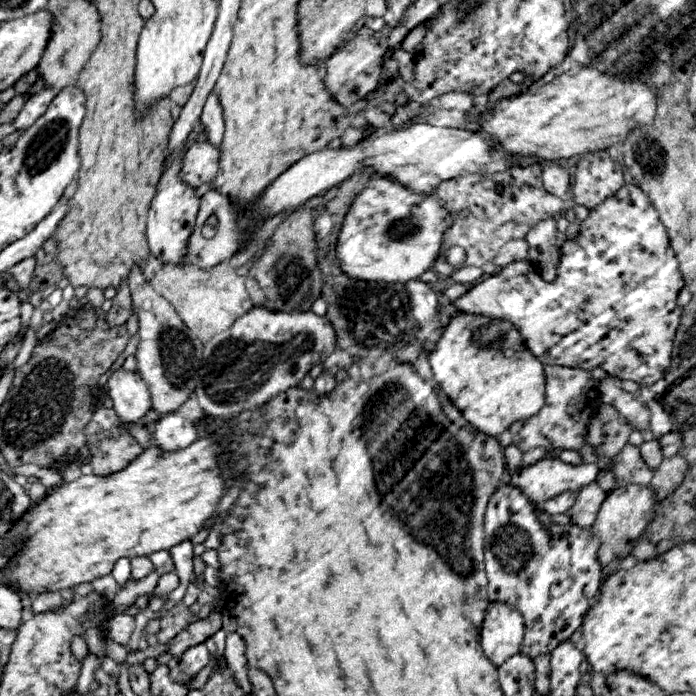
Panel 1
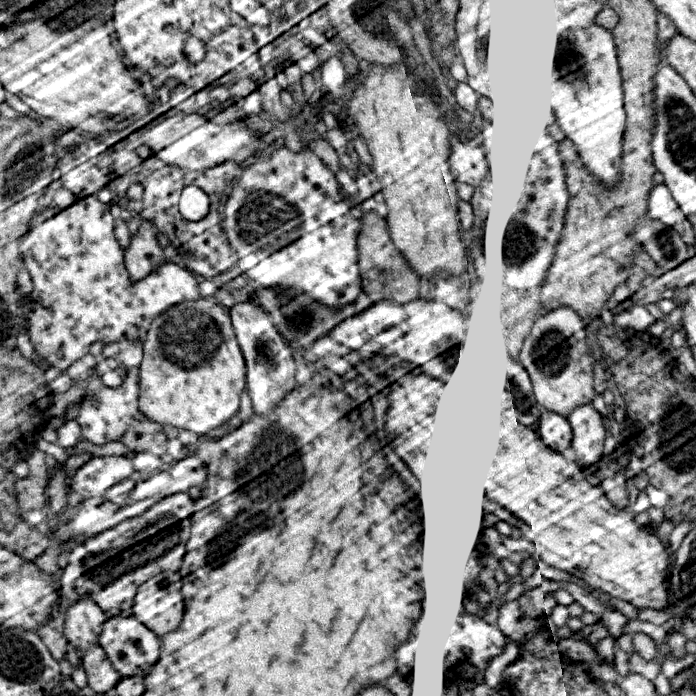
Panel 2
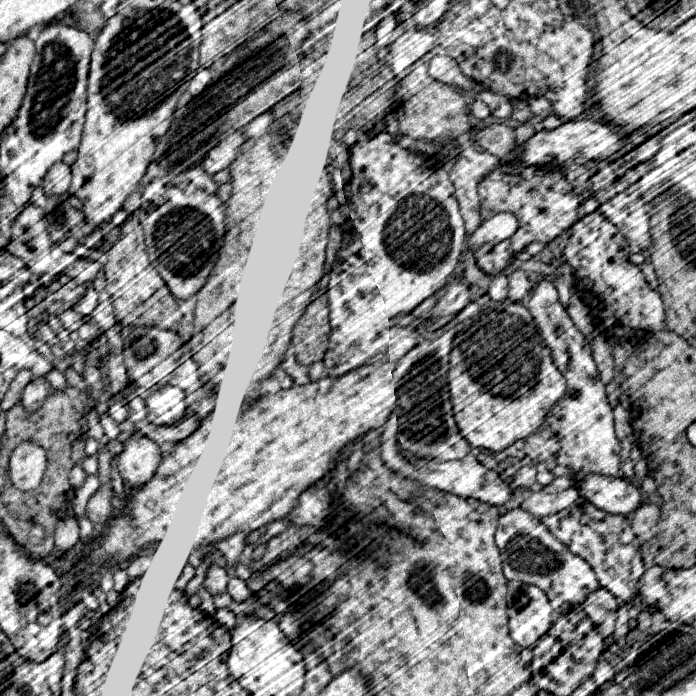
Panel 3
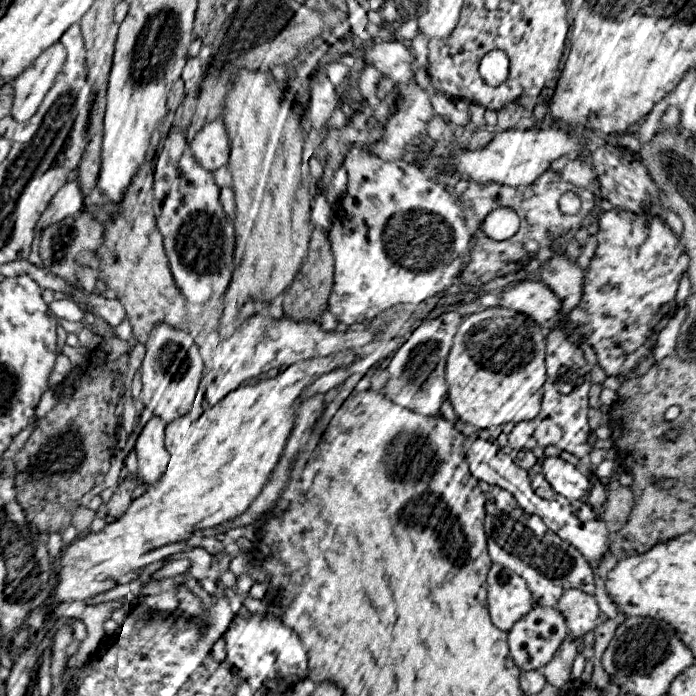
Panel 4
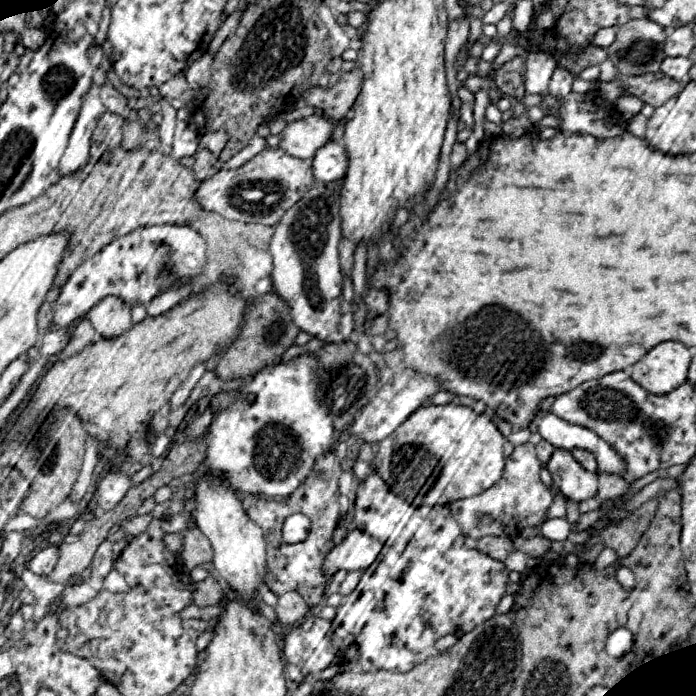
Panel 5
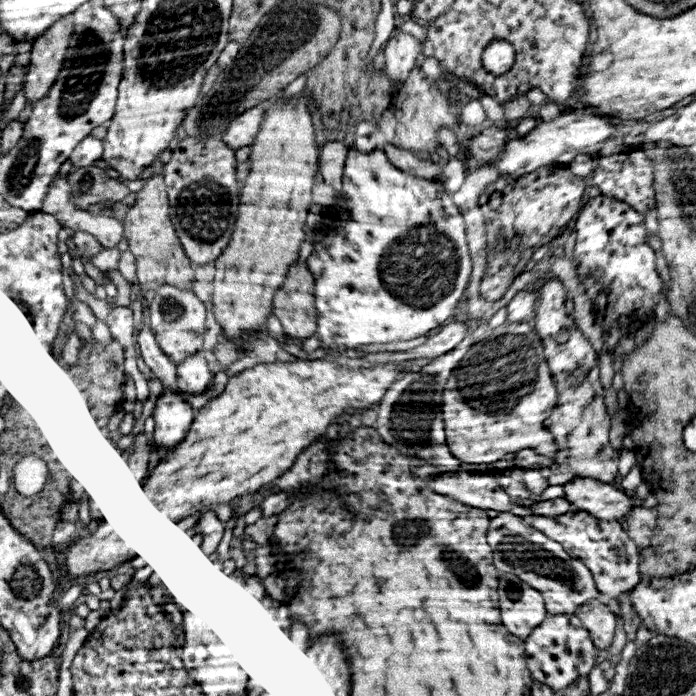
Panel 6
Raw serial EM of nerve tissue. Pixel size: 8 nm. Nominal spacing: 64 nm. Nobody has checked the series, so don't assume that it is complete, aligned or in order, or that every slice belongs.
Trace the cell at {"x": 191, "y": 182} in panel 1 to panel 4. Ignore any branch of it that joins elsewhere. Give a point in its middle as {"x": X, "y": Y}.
{"x": 211, "y": 147}

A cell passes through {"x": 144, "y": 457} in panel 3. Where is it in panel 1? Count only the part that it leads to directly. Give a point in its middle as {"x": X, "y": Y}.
{"x": 127, "y": 388}

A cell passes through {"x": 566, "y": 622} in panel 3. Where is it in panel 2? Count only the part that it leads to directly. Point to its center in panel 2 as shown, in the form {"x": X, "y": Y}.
{"x": 132, "y": 649}

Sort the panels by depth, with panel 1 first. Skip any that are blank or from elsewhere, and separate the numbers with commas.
1, 5, 2, 4, 6, 3

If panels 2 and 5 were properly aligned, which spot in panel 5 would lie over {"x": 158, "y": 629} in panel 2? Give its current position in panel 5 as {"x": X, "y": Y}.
{"x": 687, "y": 357}

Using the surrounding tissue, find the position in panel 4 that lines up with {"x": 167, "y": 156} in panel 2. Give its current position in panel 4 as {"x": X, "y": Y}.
{"x": 529, "y": 172}

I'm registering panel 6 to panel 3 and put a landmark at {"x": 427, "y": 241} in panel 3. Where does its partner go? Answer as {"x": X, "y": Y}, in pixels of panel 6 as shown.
{"x": 430, "y": 279}

